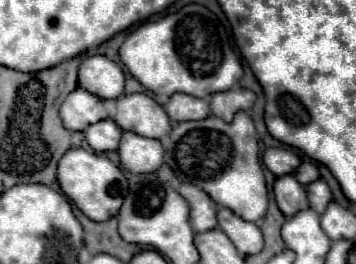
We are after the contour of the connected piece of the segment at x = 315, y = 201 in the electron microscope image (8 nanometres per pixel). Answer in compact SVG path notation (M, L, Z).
M318 179L316 183L310 183L310 185L306 187L306 191L308 191L310 207L312 207L316 213L320 213L320 215L322 215L322 213L326 211L328 203L332 201L332 193L330 193L330 187L326 185L326 181Z

